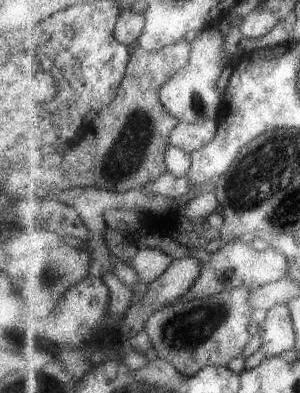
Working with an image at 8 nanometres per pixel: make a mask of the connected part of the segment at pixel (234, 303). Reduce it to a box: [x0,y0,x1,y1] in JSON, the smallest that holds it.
[145,287,256,375]

